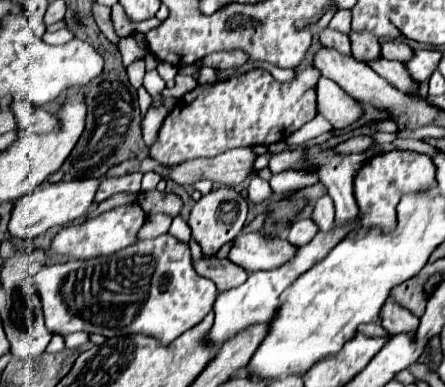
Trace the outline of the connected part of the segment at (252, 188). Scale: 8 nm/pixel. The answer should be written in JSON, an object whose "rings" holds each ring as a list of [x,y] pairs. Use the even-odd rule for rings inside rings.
{"rings":[[[251,176],[247,192],[249,192],[251,202],[263,202],[263,200],[269,200],[273,196],[273,190],[271,190],[269,182],[259,178],[259,176]]]}

